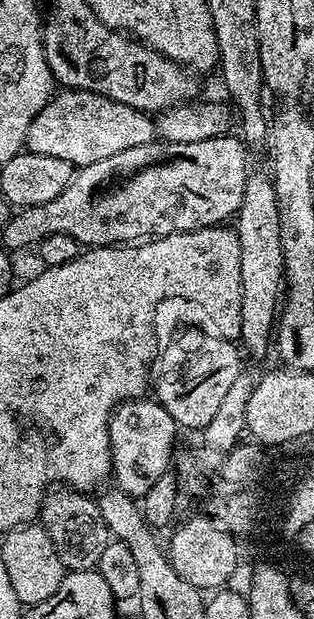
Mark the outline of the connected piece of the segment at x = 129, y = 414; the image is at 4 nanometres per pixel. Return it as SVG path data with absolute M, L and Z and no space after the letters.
M159 400L125 401L112 414L108 434L112 443L112 472L114 481L123 493L133 499L143 499L162 475L172 468L172 452L176 449L176 420L161 407Z

